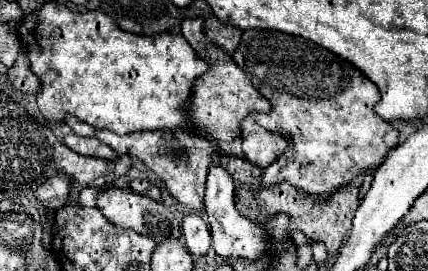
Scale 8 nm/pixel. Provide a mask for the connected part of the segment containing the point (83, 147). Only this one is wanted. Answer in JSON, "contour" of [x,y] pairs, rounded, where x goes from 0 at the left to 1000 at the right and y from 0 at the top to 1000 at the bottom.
{"contour":[[[161,491],[152,506],[152,535],[185,572],[213,572],[213,579],[236,579],[236,587],[255,587],[255,594],[278,579],[255,535],[245,535],[227,506],[180,506],[175,491]]]}

